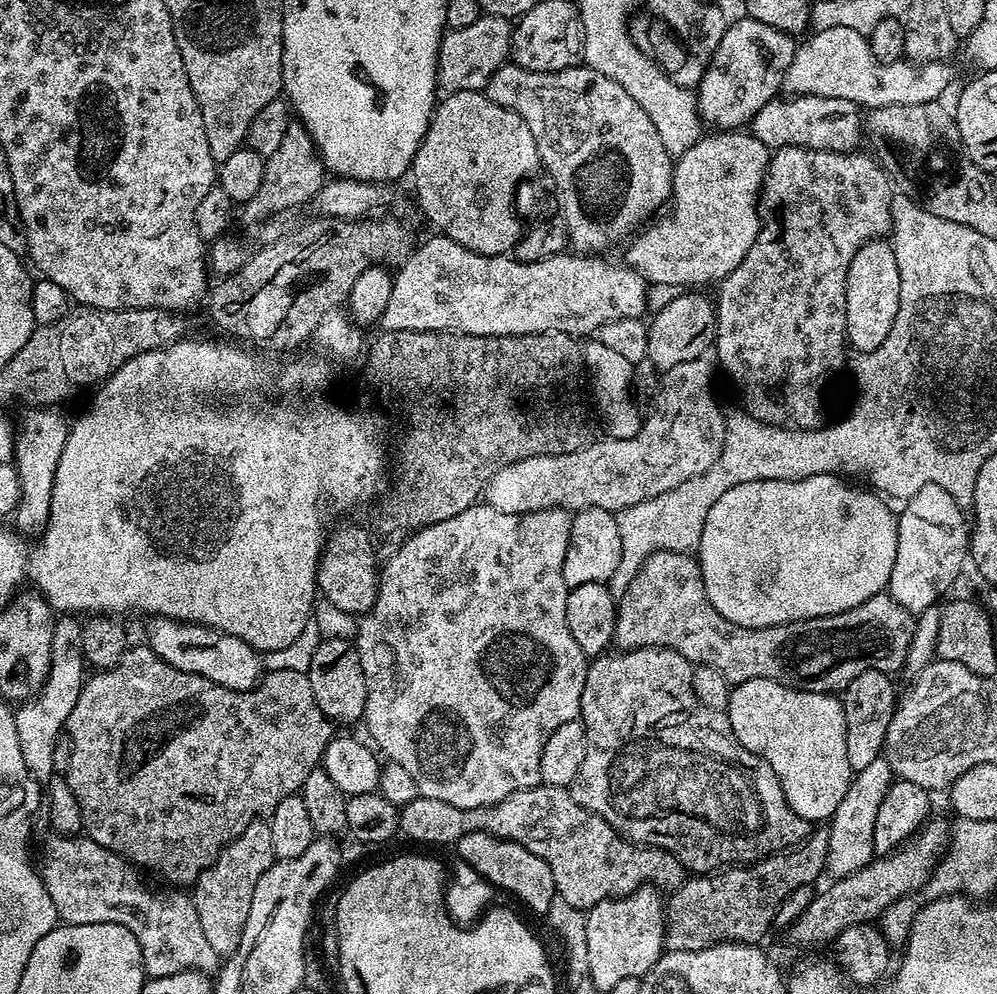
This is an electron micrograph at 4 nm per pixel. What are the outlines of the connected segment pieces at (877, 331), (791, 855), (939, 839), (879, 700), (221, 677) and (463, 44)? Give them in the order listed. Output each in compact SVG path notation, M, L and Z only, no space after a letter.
M887 239L866 242L854 254L854 262L850 262L850 270L846 274L846 340L856 347L857 353L873 352L886 342L886 334L890 334L890 326L894 326L894 318L898 314L898 298L900 297L900 275L898 274L898 258L894 258L894 250Z
M820 828L811 833L803 844L782 852L774 852L753 863L743 866L729 866L711 874L696 874L685 879L666 900L666 919L664 922L664 947L669 952L682 950L706 950L715 944L735 942L737 944L756 944L776 923L776 911L782 906L786 894L798 890L798 886L815 885L816 879L825 875L828 866L828 829Z
M929 818L924 821L924 826L917 830L905 844L900 845L895 852L877 855L862 870L849 876L842 876L831 881L825 892L817 891L813 895L810 906L806 906L804 913L787 929L789 936L800 950L820 950L823 944L831 945L846 930L855 924L871 924L877 921L896 900L911 897L920 888L923 889L929 877L936 871L937 861L944 855L949 847L950 824L944 820Z
M866 670L842 693L846 714L846 758L850 758L853 773L866 770L870 762L881 759L886 730L890 728L890 718L894 718L898 699L898 687L892 680L895 679L882 670Z
M164 616L149 619L147 622L147 647L158 654L162 662L178 670L210 678L210 682L218 682L218 686L226 686L230 690L249 692L259 684L262 675L261 653L242 642L242 638L234 638L216 628L207 628L205 624L186 624L182 620L168 620Z
M482 14L470 26L448 28L440 39L436 83L441 93L487 89L494 70L498 70L509 59L512 51L513 21L501 16Z

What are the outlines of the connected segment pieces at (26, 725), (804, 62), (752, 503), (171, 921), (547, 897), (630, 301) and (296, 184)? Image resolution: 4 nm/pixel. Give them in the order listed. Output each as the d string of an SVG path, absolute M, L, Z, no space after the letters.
M68 614L57 619L51 634L51 666L47 680L39 695L21 703L14 712L22 760L26 764L29 776L42 786L46 786L55 775L53 770L54 742L63 733L86 679L86 671L84 672L86 661L81 632L83 625L75 620L77 620L75 617Z
M847 26L813 31L811 35L809 40L801 39L797 43L794 62L790 62L784 75L783 91L789 97L846 98L846 102L869 109L939 101L940 95L952 84L951 63L942 60L932 60L928 64L904 60L893 64L878 62L870 50L867 35Z
M836 474L823 476L807 476L801 480L759 480L758 482L742 482L742 486L730 486L714 506L706 514L706 522L702 526L698 559L700 573L704 579L706 598L710 598L710 606L726 618L726 622L734 622L747 628L769 628L779 624L789 624L810 618L822 618L842 614L846 610L854 610L854 606L862 606L870 598L881 595L890 582L890 570L894 570L894 558L898 554L898 519L897 513L888 509L889 501L881 498L875 491L863 492L860 488L851 488L847 479Z
M86 834L50 836L44 844L44 861L38 864L38 871L63 923L114 922L126 926L138 938L138 946L142 946L144 971L149 977L179 972L212 974L221 967L222 958L214 954L206 939L191 895L172 896L167 900L151 892L136 877L137 869L129 861L115 852L107 852Z
M471 832L457 840L454 845L455 855L465 860L492 884L496 890L505 888L512 896L517 896L528 908L540 914L547 914L550 906L558 899L554 886L554 874L550 874L550 866L538 858L538 854L530 854L521 844L512 840L503 840L485 832Z
M432 234L432 237L425 242L424 245L415 247L412 251L412 255L404 261L403 264L399 265L398 271L395 273L392 289L390 290L390 303L386 305L386 310L382 314L380 319L379 327L386 332L393 332L394 330L422 330L423 332L461 332L462 334L474 334L475 336L525 336L526 334L542 334L543 332L561 332L567 336L574 336L577 338L588 338L591 337L603 324L609 324L615 320L639 320L645 314L644 311L648 308L648 291L650 291L650 285L647 280L642 278L642 274L638 274L633 268L628 267L623 262L617 262L617 264L611 264L608 260L600 260L604 258L597 258L592 254L561 254L559 256L551 256L550 258L542 258L538 262L518 262L511 255L505 254L503 256L483 256L478 254L474 250L466 250L466 246L462 246L458 242L451 240L449 236L443 234Z
M289 119L286 138L282 138L278 150L274 150L274 154L265 159L262 186L258 186L258 194L254 194L254 198L243 205L242 212L250 223L256 224L267 216L276 216L279 212L288 212L291 208L302 207L303 204L311 205L316 195L324 189L325 183L324 160L320 157L311 134L299 119Z

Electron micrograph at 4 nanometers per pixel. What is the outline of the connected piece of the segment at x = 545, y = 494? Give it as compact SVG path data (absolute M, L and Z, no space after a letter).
M701 358L681 362L679 366L667 369L659 377L656 399L650 405L652 413L643 417L640 433L634 438L603 438L597 444L589 442L570 454L522 458L494 474L484 490L483 499L494 510L502 510L502 514L526 514L547 508L601 508L618 513L626 511L630 506L638 506L638 502L658 498L658 494L666 494L666 490L674 490L674 486L690 482L690 478L698 478L698 474L714 466L724 445L726 416L723 411L720 413L720 404L712 393L712 368L714 372L711 359Z

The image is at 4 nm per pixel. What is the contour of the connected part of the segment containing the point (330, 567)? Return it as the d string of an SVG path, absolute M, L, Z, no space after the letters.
M344 524L341 528L336 528L327 533L325 542L324 542L324 550L320 554L320 565L316 567L316 587L318 589L319 595L323 597L325 601L333 603L334 606L338 607L339 610L344 610L346 614L359 618L364 615L365 612L369 612L369 610L374 606L374 602L376 601L376 595L378 594L378 588L380 586L380 574L381 569L378 567L378 560L376 564L376 548L372 545L372 540L368 537L368 532L364 528L359 528L356 524Z

